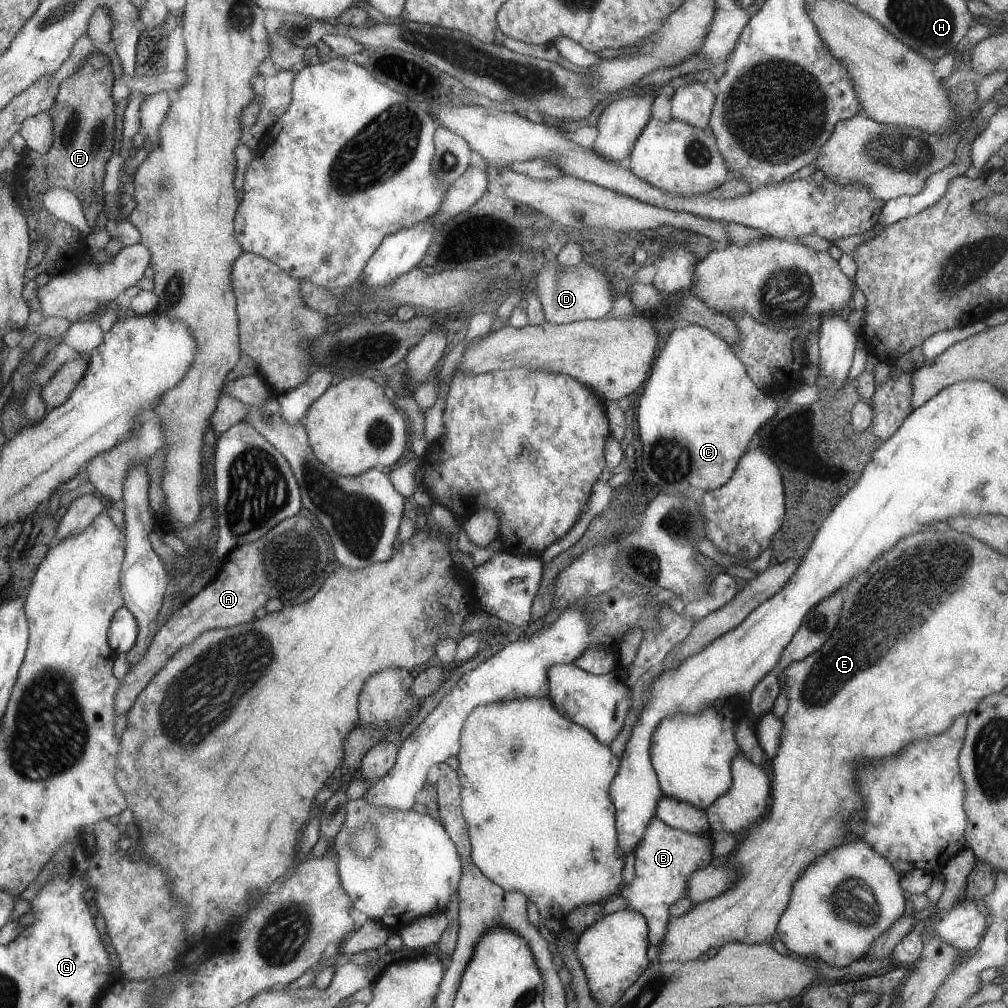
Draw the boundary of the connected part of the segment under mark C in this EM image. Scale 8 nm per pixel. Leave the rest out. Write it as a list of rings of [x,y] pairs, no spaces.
[[[694,323],[674,330],[659,357],[655,358],[654,370],[637,400],[637,424],[643,444],[641,465],[648,484],[673,494],[687,494],[693,489],[717,489],[730,481],[752,437],[779,407],[769,392],[754,386],[741,359],[713,332]]]

